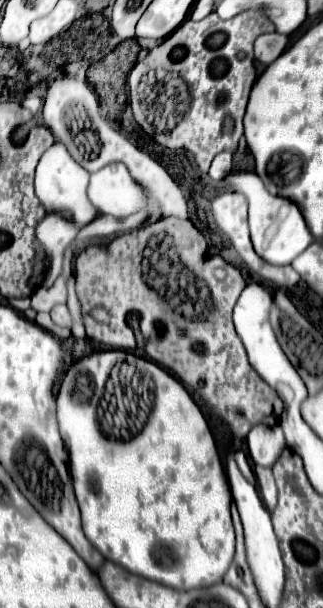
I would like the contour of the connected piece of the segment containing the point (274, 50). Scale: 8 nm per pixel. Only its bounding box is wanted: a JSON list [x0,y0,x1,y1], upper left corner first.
[255,33,289,65]

